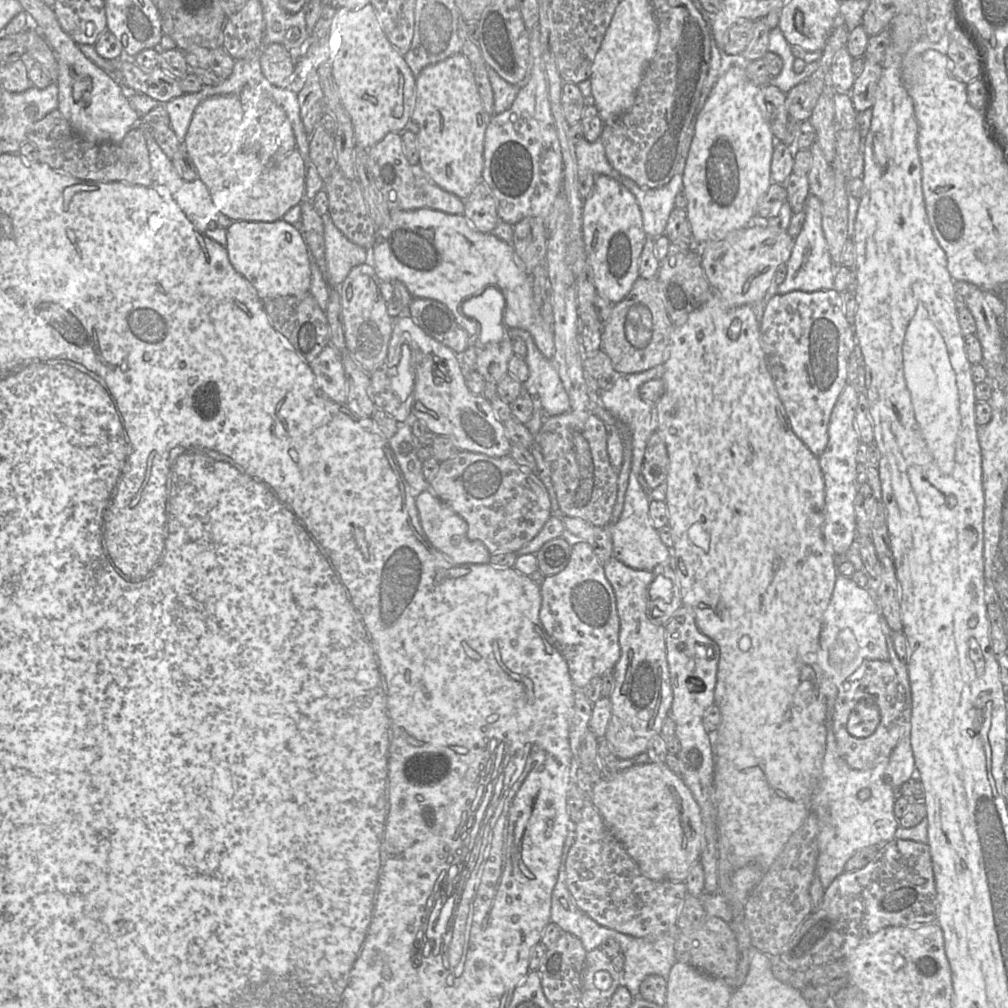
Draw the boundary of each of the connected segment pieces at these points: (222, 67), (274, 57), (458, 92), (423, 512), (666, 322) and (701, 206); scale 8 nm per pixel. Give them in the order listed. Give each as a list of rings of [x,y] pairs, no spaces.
[[[189,48],[183,53],[190,67],[211,72],[218,79],[227,79],[233,72],[235,60],[222,48]]]
[[[271,44],[260,56],[262,71],[268,81],[281,89],[289,89],[296,76],[296,60],[280,44]]]
[[[462,53],[454,54],[423,68],[415,77],[415,83],[416,102],[411,120],[418,126],[416,137],[420,157],[419,165],[437,186],[465,200],[474,187],[482,181],[484,136],[493,117],[483,108],[471,64]]]
[[[430,489],[424,490],[415,498],[419,521],[426,539],[434,549],[455,564],[488,564],[491,553],[478,540],[467,536],[465,520],[443,503]]]
[[[657,275],[654,278],[650,278],[650,279],[639,277],[633,284],[630,292],[620,302],[614,304],[610,317],[607,319],[606,322],[603,322],[602,334],[601,334],[601,350],[608,355],[608,357],[611,359],[613,368],[619,374],[639,373],[651,368],[663,367],[668,352],[668,345],[670,343],[670,338],[674,329],[675,326],[670,320],[665,308],[665,304],[663,301],[663,292],[660,289],[660,284],[657,280]]]
[[[745,66],[729,67],[718,78],[696,122],[694,137],[691,142],[683,172],[683,192],[687,198],[685,210],[691,226],[692,237],[696,245],[722,240],[734,231],[742,229],[753,222],[759,222],[759,220],[756,219],[758,205],[768,191],[770,185],[773,183],[771,179],[771,161],[775,146],[775,138],[769,125],[763,119],[755,101],[755,97],[759,90],[760,87],[756,86],[748,79]]]

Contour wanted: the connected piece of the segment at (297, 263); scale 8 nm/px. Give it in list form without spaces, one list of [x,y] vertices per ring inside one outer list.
[[[279,219],[273,222],[232,220],[226,228],[226,251],[229,262],[255,289],[258,296],[270,298],[309,293],[311,285],[310,253],[296,226]]]

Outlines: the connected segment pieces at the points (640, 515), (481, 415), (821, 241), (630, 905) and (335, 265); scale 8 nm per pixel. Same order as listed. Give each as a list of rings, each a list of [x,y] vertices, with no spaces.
[[[631,462],[629,482],[625,493],[622,513],[616,523],[607,525],[612,535],[613,557],[631,568],[652,571],[660,564],[669,563],[671,549],[663,544],[657,529],[653,526],[649,515],[651,499],[642,489],[637,480],[637,474],[632,471],[632,468]]]
[[[401,315],[393,319],[393,331],[383,364],[396,367],[400,379],[409,381],[409,388],[412,386],[412,418],[420,419],[434,434],[448,437],[459,450],[495,458],[508,456],[512,444],[505,435],[504,424],[495,415],[489,400],[483,395],[474,395],[468,389],[459,355],[427,335],[410,315]]]
[[[810,193],[804,204],[805,221],[786,262],[787,274],[785,280],[776,288],[777,294],[787,294],[792,291],[815,292],[832,290],[834,287],[834,264],[831,260],[827,241],[822,230],[822,202]]]
[[[592,801],[585,802],[574,830],[575,842],[566,858],[567,886],[583,912],[601,926],[638,938],[659,936],[677,925],[688,893],[684,882],[655,881],[644,876],[608,830]]]
[[[328,213],[321,216],[324,223],[326,281],[329,286],[338,287],[355,266],[365,263],[367,250],[348,240],[335,227]]]

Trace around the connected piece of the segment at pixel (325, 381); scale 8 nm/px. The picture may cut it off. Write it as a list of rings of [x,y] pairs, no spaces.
[[[329,344],[309,363],[316,384],[324,396],[335,403],[347,400],[347,380],[336,349]]]

